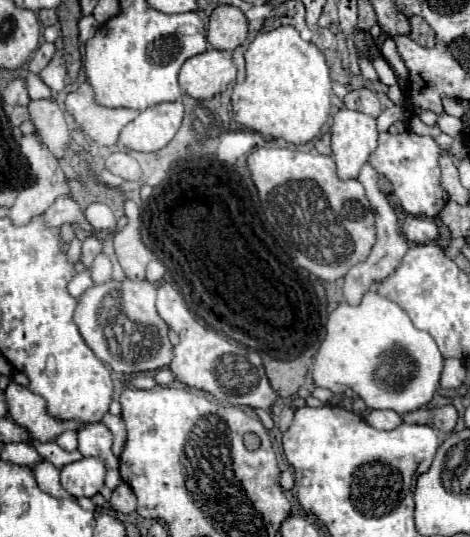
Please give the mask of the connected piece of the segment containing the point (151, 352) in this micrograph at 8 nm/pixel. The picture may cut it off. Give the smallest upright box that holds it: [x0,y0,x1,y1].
[74,278,174,374]

